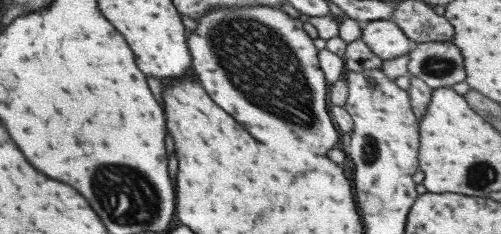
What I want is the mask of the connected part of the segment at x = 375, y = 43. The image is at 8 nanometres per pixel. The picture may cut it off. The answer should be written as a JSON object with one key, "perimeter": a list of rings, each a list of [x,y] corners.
{"perimeter":[[[385,19],[362,24],[360,39],[381,60],[397,58],[415,46],[393,22]]]}

